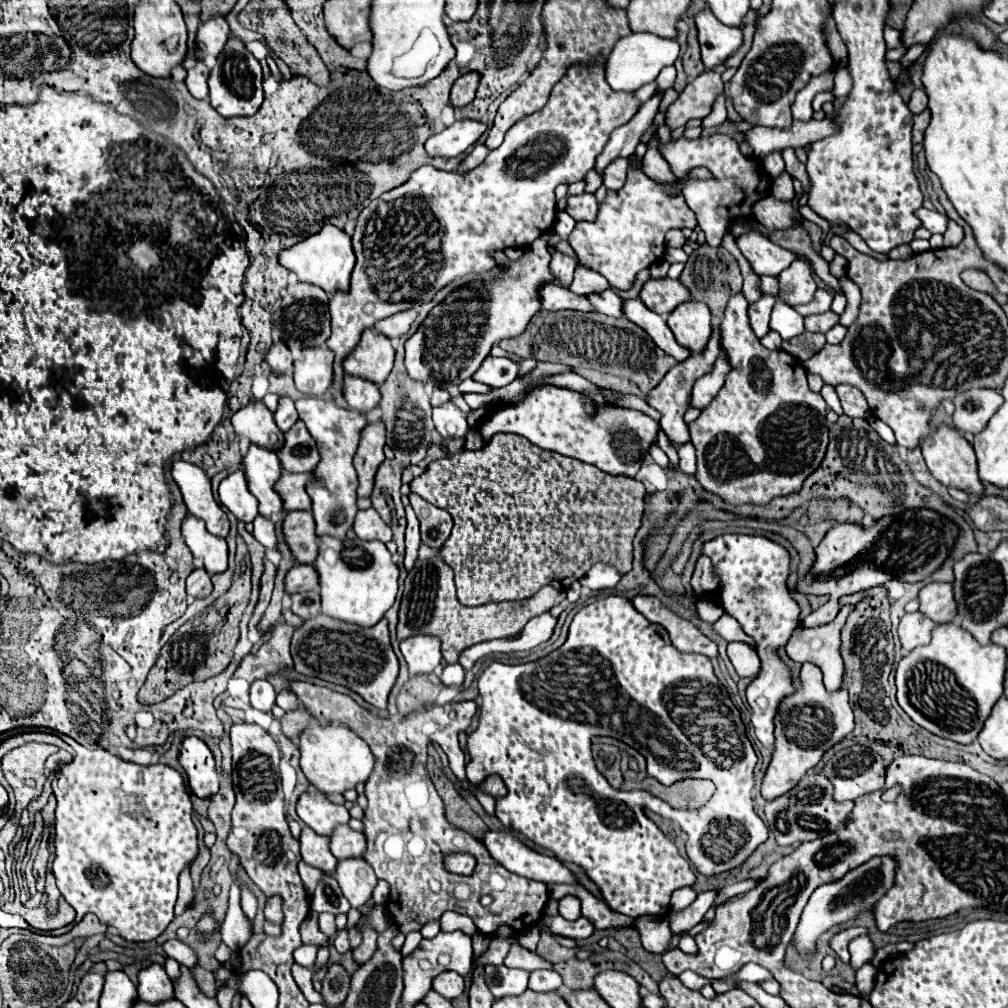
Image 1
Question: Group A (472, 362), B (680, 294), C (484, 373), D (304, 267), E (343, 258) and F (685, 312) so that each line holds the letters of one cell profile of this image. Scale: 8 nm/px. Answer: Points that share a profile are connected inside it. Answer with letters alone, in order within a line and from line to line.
A
B
C
D E
F

